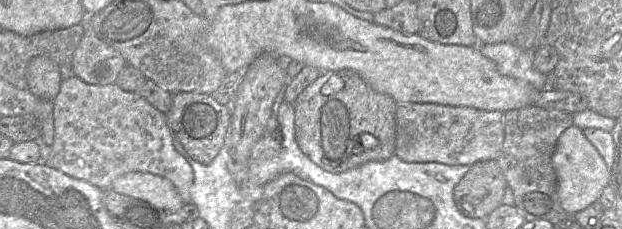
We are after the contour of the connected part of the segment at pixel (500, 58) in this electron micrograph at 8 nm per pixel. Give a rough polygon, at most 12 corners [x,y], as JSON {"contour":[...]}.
{"contour":[[513,42],[479,44],[501,74],[543,90],[534,49]]}

